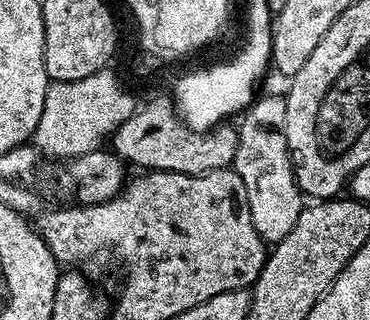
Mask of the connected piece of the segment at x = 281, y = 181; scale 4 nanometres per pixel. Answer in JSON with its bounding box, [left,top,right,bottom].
[232,96,306,243]

